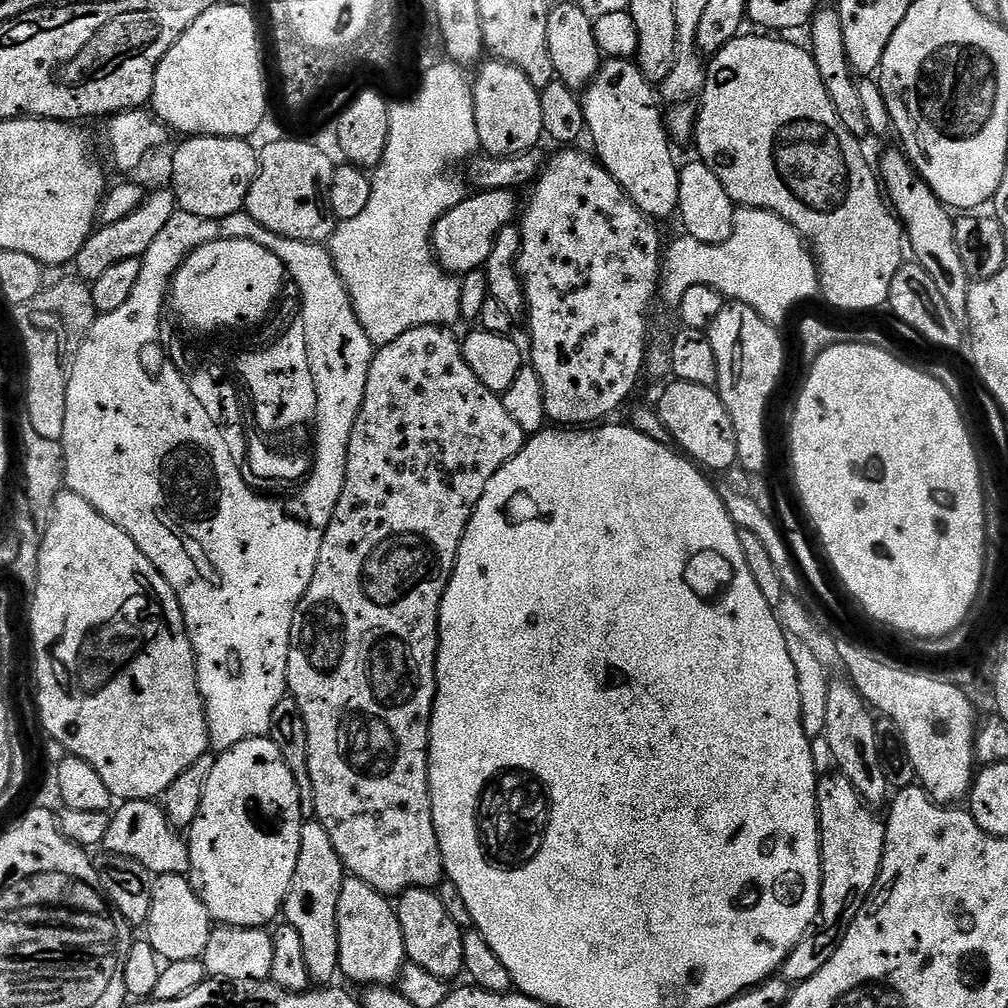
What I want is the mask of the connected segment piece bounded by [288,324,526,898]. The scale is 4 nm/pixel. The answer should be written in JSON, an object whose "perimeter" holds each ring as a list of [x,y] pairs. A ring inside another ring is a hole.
{"perimeter":[[[438,324],[422,326],[414,330],[406,330],[406,334],[402,334],[402,338],[394,338],[394,342],[379,345],[375,349],[370,362],[370,378],[366,378],[364,401],[360,407],[358,418],[354,422],[354,430],[350,434],[344,489],[338,498],[338,506],[330,518],[330,526],[326,526],[326,534],[322,538],[322,550],[318,554],[318,566],[314,570],[314,578],[310,582],[306,594],[301,598],[300,605],[296,607],[292,623],[292,637],[288,647],[288,692],[298,702],[298,710],[302,710],[302,718],[308,735],[308,773],[314,790],[315,819],[319,820],[322,826],[326,826],[326,834],[330,834],[330,842],[334,842],[334,850],[338,850],[338,858],[344,863],[345,869],[351,875],[357,876],[359,880],[378,889],[381,894],[389,898],[399,897],[400,893],[408,891],[409,888],[435,889],[445,879],[444,863],[438,846],[438,834],[434,830],[434,822],[432,821],[432,799],[428,789],[428,731],[432,721],[432,704],[436,701],[436,646],[440,638],[440,603],[452,577],[460,543],[466,534],[466,526],[470,522],[482,494],[486,494],[486,485],[490,482],[490,478],[494,478],[494,474],[498,474],[498,470],[502,470],[502,466],[506,466],[506,462],[513,460],[524,449],[526,443],[526,433],[522,430],[522,426],[518,426],[518,422],[514,422],[514,418],[510,418],[503,399],[497,393],[486,390],[486,386],[482,386],[482,382],[478,382],[478,374],[474,374],[474,370],[470,370],[470,366],[466,366],[466,358],[460,349],[461,341],[458,336],[456,340],[452,331],[451,327]]]}

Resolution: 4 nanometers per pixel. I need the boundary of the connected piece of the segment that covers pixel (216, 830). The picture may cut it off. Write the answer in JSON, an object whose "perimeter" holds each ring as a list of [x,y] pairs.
{"perimeter":[[[271,737],[244,739],[216,756],[214,770],[210,770],[210,778],[206,778],[202,802],[191,828],[187,829],[186,839],[192,889],[202,898],[217,925],[267,929],[268,923],[281,915],[294,878],[294,866],[298,866],[300,831],[305,823],[294,774],[290,774],[282,750],[278,750]]]}

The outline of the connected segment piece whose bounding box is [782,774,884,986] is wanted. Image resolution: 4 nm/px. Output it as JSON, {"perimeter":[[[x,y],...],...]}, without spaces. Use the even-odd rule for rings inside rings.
{"perimeter":[[[839,774],[821,775],[816,781],[816,809],[820,811],[820,865],[824,875],[820,883],[820,921],[815,931],[799,940],[784,960],[782,975],[792,986],[801,984],[806,978],[814,978],[814,974],[834,958],[834,950],[844,937],[844,929],[854,922],[878,878],[884,857],[884,820],[872,813],[875,811],[864,803],[847,778]]]}

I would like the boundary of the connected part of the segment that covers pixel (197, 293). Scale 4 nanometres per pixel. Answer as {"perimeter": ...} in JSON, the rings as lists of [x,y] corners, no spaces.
{"perimeter":[[[212,240],[194,250],[172,279],[175,321],[188,330],[252,321],[272,308],[274,297],[284,288],[285,282],[282,262],[263,248],[251,243]]]}

